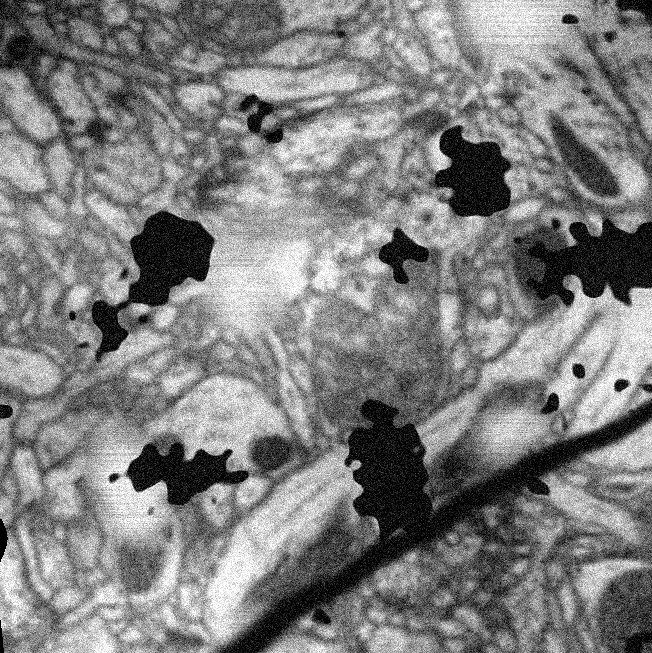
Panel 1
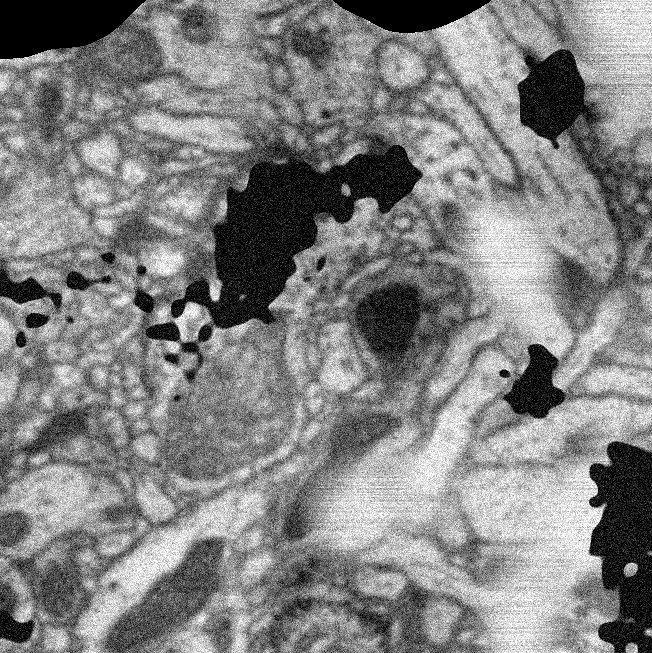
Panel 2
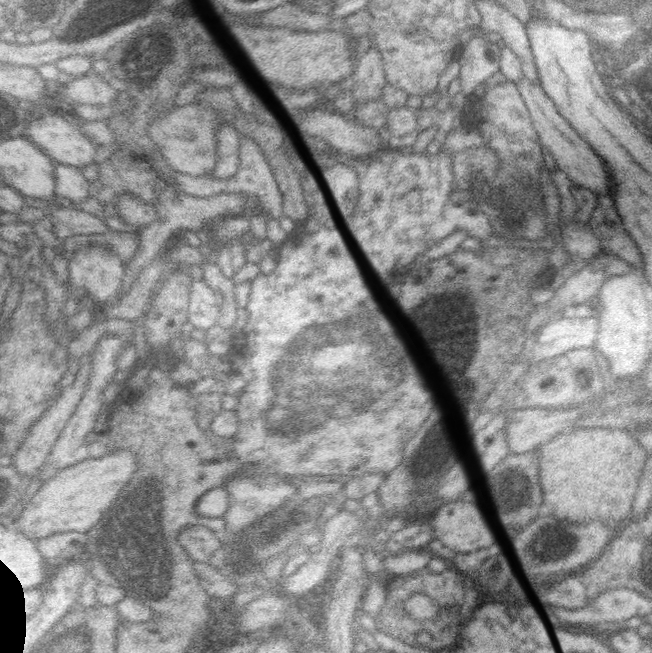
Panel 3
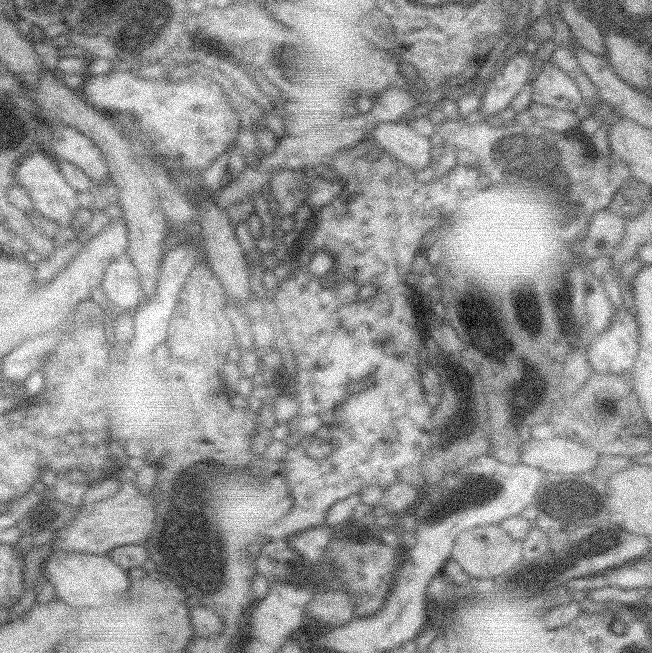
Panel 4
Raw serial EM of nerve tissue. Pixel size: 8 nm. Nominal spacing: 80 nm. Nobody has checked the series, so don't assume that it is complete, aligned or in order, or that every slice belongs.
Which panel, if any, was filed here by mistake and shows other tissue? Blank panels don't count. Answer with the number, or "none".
none

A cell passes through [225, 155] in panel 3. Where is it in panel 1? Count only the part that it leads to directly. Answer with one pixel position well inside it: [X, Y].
[201, 99]

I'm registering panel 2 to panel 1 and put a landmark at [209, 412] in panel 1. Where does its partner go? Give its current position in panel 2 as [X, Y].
[55, 489]

